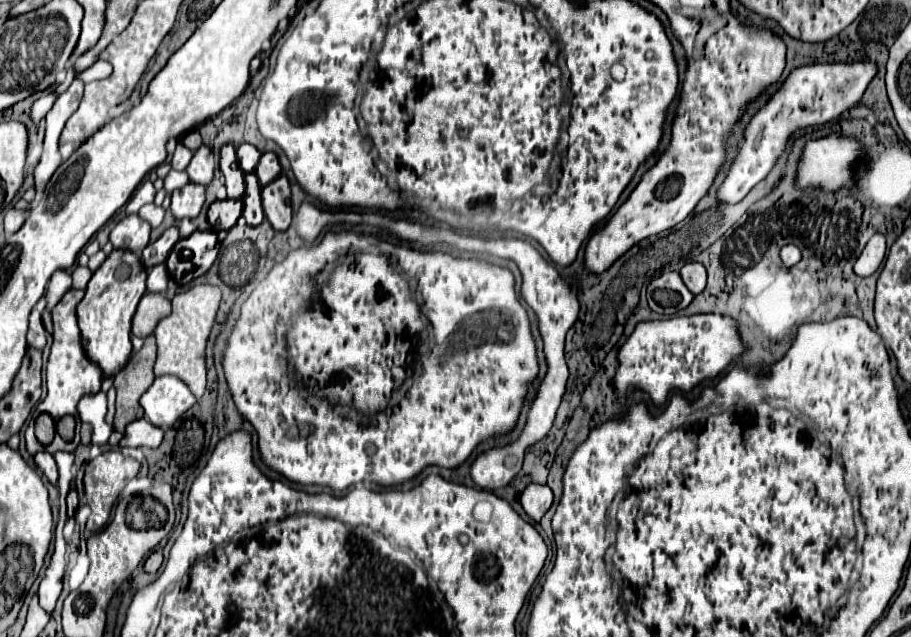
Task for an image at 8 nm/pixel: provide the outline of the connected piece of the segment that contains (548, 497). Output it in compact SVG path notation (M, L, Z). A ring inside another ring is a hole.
M529 485L521 493L521 505L533 521L541 521L541 517L549 511L551 503L553 503L553 493L547 485Z

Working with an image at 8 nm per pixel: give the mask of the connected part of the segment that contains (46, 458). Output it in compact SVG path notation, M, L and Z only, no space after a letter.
M37 451L35 453L35 463L39 465L39 469L45 473L45 477L51 481L51 483L57 483L57 465L55 465L55 459L51 453L47 451Z

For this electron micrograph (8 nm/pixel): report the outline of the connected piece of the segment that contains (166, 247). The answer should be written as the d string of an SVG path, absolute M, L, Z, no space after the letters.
M169 227L155 243L149 243L143 249L141 261L145 267L153 267L155 263L161 263L167 259L169 251L173 249L173 245L179 241L179 229L177 227Z

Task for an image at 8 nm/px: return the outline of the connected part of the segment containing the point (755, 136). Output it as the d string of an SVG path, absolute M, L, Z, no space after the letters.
M871 59L849 63L813 63L807 67L797 67L789 73L785 83L771 95L771 99L757 109L757 113L749 119L743 141L735 147L735 157L727 171L727 177L717 187L717 201L723 205L739 203L751 187L767 177L773 169L779 155L785 151L789 135L799 127L809 125L825 125L837 119L845 109L853 107L865 93L871 79L877 75L877 65Z

